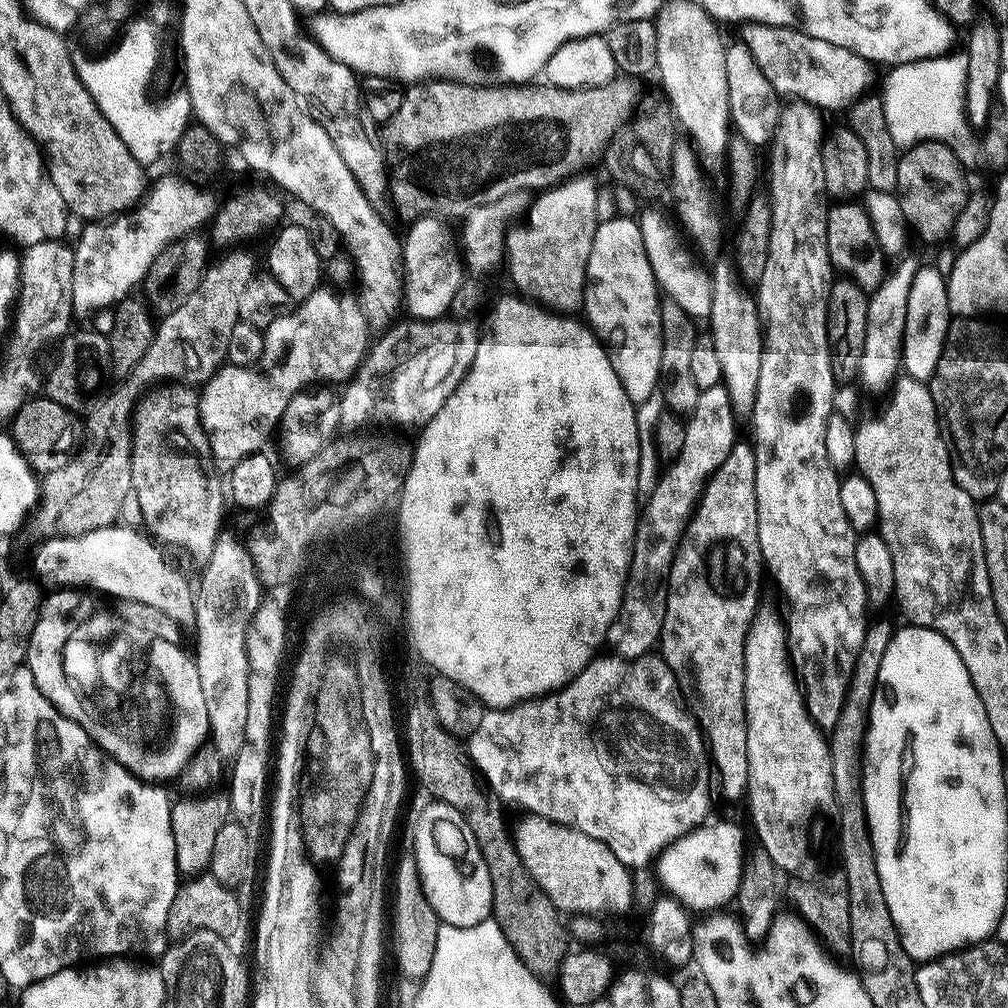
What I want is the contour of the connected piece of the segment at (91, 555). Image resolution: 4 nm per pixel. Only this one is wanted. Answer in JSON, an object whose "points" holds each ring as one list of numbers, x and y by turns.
{"points":[[120,527,90,530,81,536,64,535,64,544,56,544,56,572,68,572,68,580,92,580,89,589,105,592,108,596,117,596,120,600,126,600,125,602,154,606,163,617,169,616,178,624,191,625,196,618,193,587,189,587,187,582,164,561,163,554,159,552,161,549,143,531,140,533,132,528]]}

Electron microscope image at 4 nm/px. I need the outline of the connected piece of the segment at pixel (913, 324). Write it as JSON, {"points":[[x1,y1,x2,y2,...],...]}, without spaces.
{"points":[[922,266,914,274,914,282,910,290,910,298,906,302,906,326,904,327,904,335,902,337,902,368,905,368,907,375,911,379,921,382,931,381,932,371,936,369,938,358,942,354,942,346,944,339,948,333,948,325,950,323,950,313,948,311,948,286,946,283,945,273,939,272,936,268,928,268]]}

